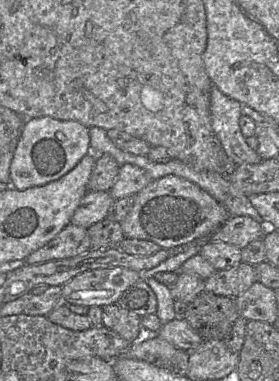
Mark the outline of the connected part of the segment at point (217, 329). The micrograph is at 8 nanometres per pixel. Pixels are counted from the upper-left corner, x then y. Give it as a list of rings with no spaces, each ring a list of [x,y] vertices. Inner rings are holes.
[[[202,291],[187,305],[186,321],[203,341],[223,340],[240,317],[236,299]]]

